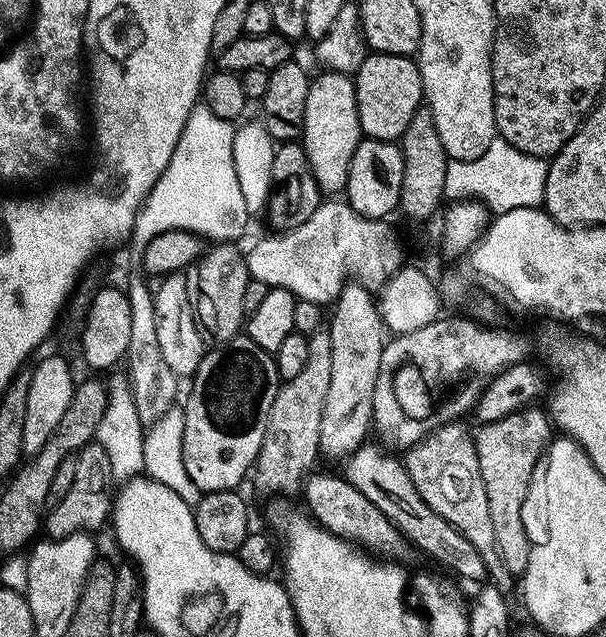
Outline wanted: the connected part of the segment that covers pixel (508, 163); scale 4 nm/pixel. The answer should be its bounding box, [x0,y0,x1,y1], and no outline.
[444,135,549,215]

